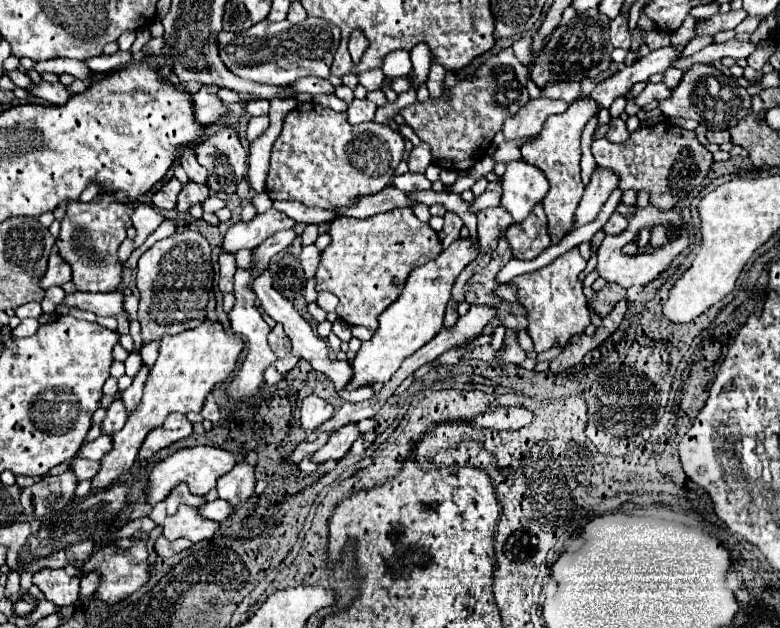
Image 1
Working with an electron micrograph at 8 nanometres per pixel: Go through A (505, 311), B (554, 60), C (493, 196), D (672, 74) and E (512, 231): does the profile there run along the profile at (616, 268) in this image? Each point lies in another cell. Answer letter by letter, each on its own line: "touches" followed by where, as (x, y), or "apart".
A: apart
B: apart
C: apart
D: apart
E: apart

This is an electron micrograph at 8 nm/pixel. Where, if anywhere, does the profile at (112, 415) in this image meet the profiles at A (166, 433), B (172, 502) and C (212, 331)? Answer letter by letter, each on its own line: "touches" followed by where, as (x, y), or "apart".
A: apart
B: apart
C: touches (122, 425)

